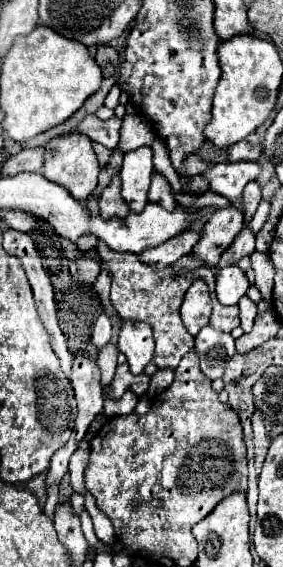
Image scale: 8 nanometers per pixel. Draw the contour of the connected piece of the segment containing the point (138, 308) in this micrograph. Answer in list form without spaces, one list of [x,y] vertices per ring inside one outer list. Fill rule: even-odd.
[[[99,241],[99,245],[97,245],[97,253],[111,267],[111,273],[113,273],[111,303],[113,303],[115,311],[119,313],[119,317],[121,319],[133,319],[133,321],[145,321],[145,323],[151,325],[153,337],[155,337],[153,363],[157,365],[157,369],[175,369],[179,365],[179,361],[193,349],[193,337],[183,327],[183,321],[181,321],[181,315],[179,315],[183,295],[187,293],[187,289],[191,287],[193,281],[203,279],[209,287],[209,295],[213,299],[211,325],[219,331],[227,331],[227,333],[231,329],[239,327],[239,309],[237,307],[225,307],[225,305],[217,303],[215,273],[213,273],[211,267],[199,267],[191,273],[181,273],[181,275],[173,277],[169,267],[163,269],[163,271],[155,271],[151,265],[141,263],[135,253],[117,253],[117,251],[109,249],[103,241]]]

